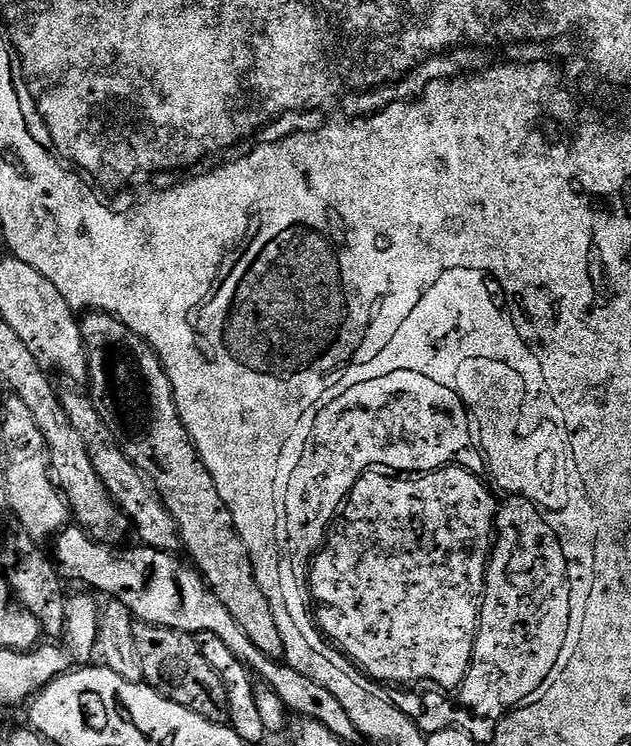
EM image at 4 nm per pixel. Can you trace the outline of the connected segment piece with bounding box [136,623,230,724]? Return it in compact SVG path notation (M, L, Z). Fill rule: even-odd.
M137 623L136 641L142 658L142 670L149 688L156 689L166 700L186 706L194 714L202 714L215 724L228 724L230 702L222 678L206 662L200 644L191 632L179 632L153 624Z

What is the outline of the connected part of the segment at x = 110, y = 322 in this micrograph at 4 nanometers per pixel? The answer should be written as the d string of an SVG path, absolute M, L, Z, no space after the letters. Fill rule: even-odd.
M89 311L85 316L88 317L80 320L80 329L88 351L86 388L98 414L102 414L102 422L110 426L124 453L136 463L136 468L144 473L160 499L164 501L164 505L170 510L180 531L183 551L188 551L187 559L203 576L204 583L219 598L222 606L226 606L226 610L234 614L238 626L246 630L246 638L250 638L250 642L254 642L254 646L258 646L258 650L262 650L266 658L283 661L282 633L278 631L278 622L274 620L274 610L270 610L270 602L266 602L266 594L262 594L262 586L260 580L255 577L250 554L242 538L236 533L234 518L226 502L222 502L222 494L218 494L218 486L214 486L214 478L210 478L210 470L206 470L200 451L196 449L196 443L184 428L182 418L178 414L172 383L160 355L149 346L147 340L134 334L134 330L127 328L118 317L109 316L106 312L93 311Z

